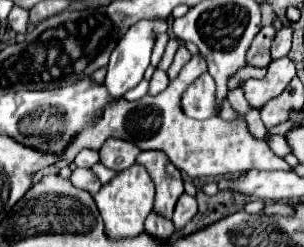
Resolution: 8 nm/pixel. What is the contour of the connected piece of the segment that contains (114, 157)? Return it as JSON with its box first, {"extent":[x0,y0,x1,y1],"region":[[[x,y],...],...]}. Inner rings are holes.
{"extent":[99,140,139,172],"region":[[[107,140],[103,144],[103,148],[99,150],[99,156],[101,156],[101,164],[115,170],[115,172],[121,172],[121,170],[127,170],[131,168],[131,164],[135,164],[135,158],[139,156],[139,148],[135,148],[135,144],[127,144],[125,140]]]}

